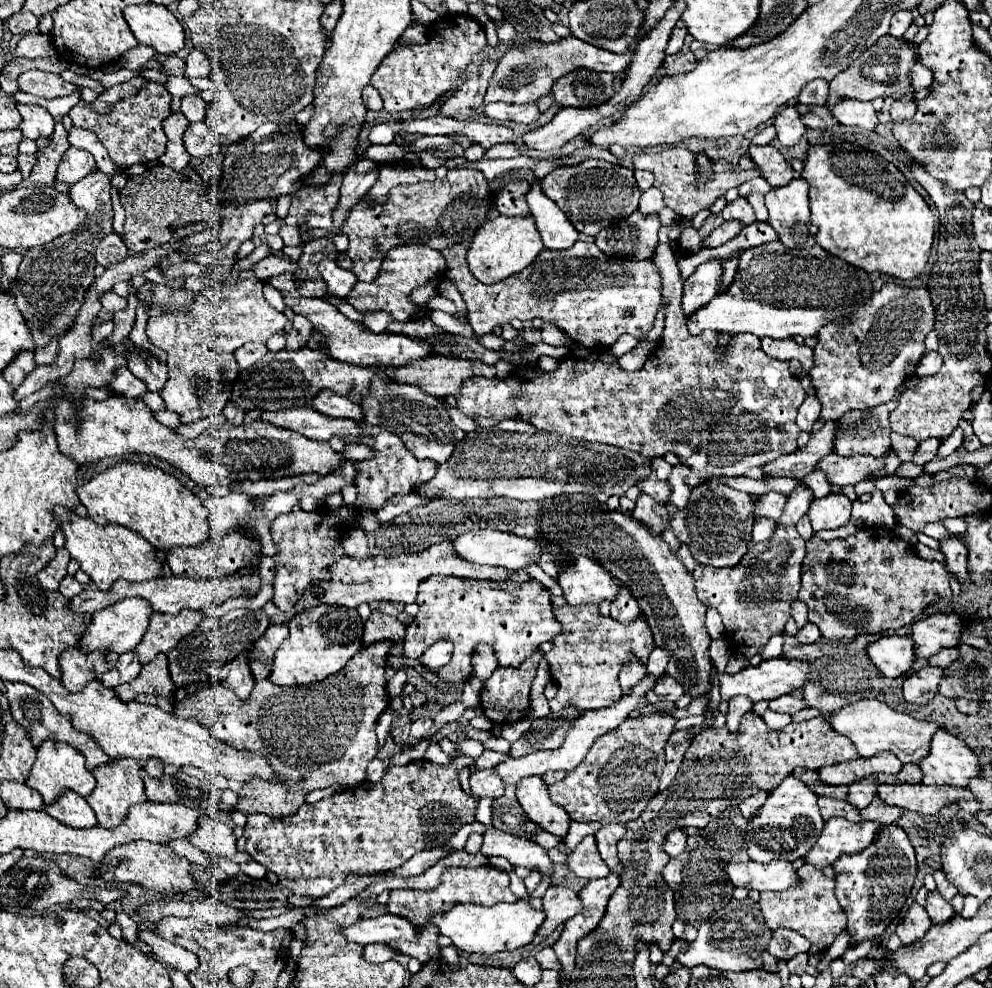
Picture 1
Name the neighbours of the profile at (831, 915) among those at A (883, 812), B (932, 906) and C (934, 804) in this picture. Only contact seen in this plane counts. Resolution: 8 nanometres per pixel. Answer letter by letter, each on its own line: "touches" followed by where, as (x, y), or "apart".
A: apart
B: apart
C: apart

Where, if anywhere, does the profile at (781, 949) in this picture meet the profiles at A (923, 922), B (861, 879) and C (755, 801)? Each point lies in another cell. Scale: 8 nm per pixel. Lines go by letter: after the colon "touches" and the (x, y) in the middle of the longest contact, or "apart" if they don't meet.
A: apart
B: apart
C: apart

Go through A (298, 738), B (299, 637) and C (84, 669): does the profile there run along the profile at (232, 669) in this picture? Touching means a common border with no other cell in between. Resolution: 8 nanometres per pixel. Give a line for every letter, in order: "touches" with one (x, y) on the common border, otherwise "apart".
A: touches (242, 699)
B: apart
C: apart

